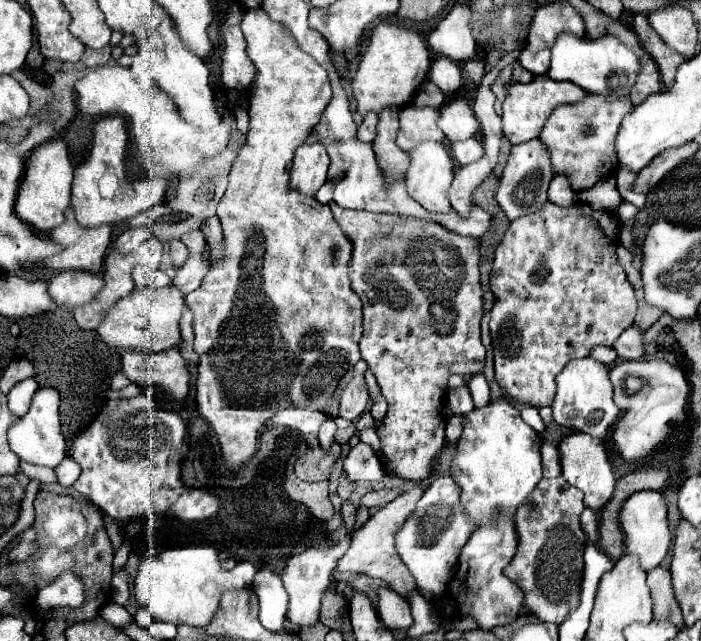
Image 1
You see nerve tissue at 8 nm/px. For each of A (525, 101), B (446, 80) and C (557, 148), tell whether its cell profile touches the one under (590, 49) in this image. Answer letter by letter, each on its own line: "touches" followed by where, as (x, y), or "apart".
A: touches (567, 81)
B: apart
C: touches (602, 94)

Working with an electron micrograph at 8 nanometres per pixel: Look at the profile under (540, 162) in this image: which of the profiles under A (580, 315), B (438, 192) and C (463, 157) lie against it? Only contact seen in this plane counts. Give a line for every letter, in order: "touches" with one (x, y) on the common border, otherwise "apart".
A: touches (529, 212)
B: apart
C: apart

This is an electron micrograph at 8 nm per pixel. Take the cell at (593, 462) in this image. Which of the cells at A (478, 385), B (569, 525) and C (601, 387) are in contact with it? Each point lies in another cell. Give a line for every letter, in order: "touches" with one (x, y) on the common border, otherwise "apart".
A: apart
B: touches (575, 487)
C: touches (587, 434)

